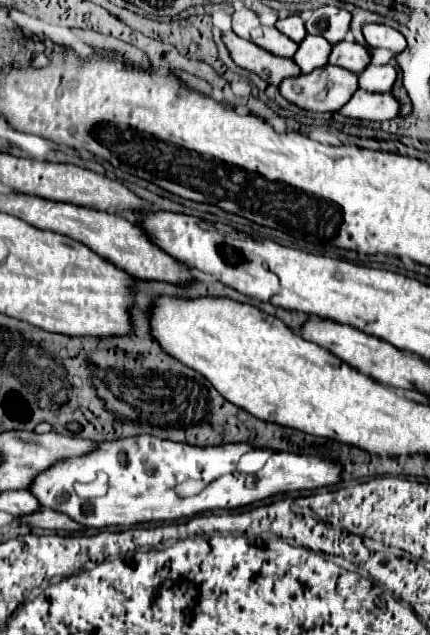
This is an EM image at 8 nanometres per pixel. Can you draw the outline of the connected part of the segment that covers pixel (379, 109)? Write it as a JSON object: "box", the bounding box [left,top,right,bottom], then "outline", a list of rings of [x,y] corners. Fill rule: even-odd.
{"box":[339,89,399,121],"outline":[[[357,89],[353,97],[339,109],[345,117],[369,119],[369,121],[385,121],[393,119],[399,113],[399,103],[391,93],[369,93]]]}

